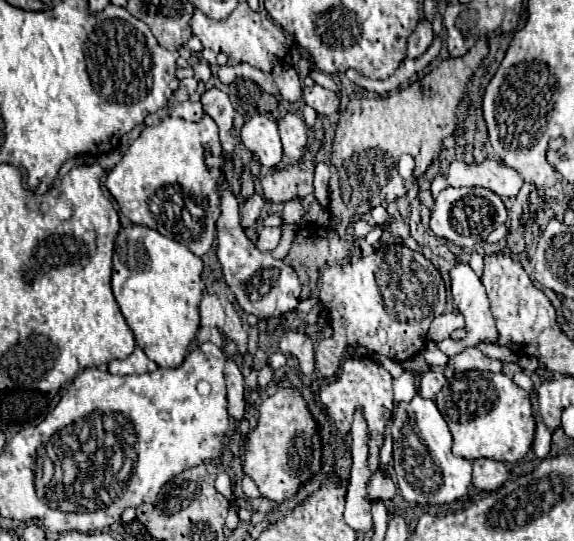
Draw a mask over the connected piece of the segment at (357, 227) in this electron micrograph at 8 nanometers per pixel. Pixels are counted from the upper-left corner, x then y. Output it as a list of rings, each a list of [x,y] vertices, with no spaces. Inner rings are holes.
[[[354,221],[354,223],[348,223],[348,233],[354,235],[354,237],[366,237],[370,231],[372,231],[372,225],[364,223],[364,221]]]

